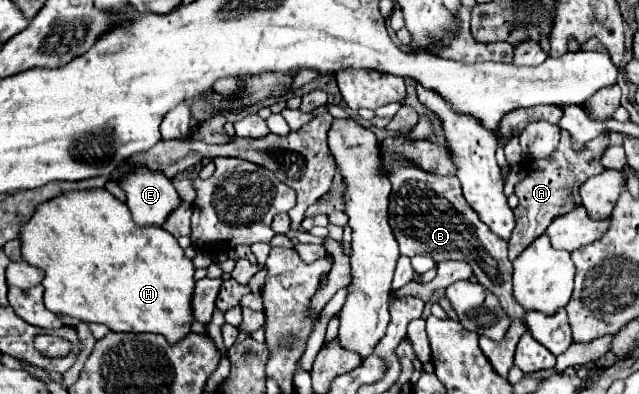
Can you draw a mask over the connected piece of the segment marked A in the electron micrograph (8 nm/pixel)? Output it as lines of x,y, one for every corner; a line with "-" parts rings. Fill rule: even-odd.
561,131
561,141
559,141
559,147
553,151
553,155
539,159
539,161
529,161
531,167
527,171
527,177
515,185
515,195
519,197
519,205
513,209
517,227
513,229
513,237
509,239
509,259
511,261
523,249
527,249
539,235
543,235
555,217
569,213
573,207
581,205
579,187
589,177
599,175
603,171
601,155
607,149
607,145
609,145
609,137
601,135
597,139
591,139
577,151
571,145
569,131

